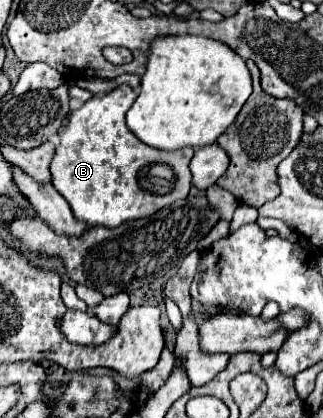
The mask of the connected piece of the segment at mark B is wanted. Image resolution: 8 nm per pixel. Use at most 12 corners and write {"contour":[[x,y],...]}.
{"contour":[[128,84],[68,114],[52,186],[88,226],[146,218],[192,186],[194,150],[126,126]]}

